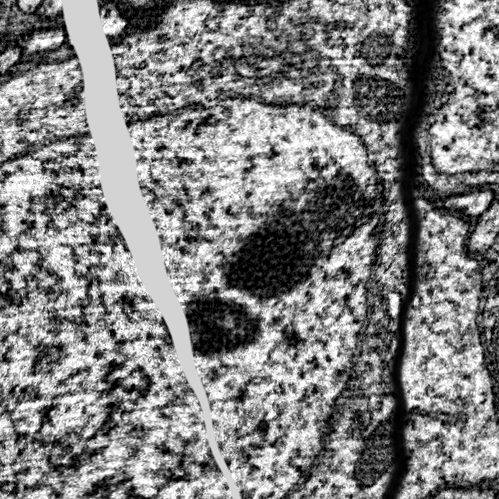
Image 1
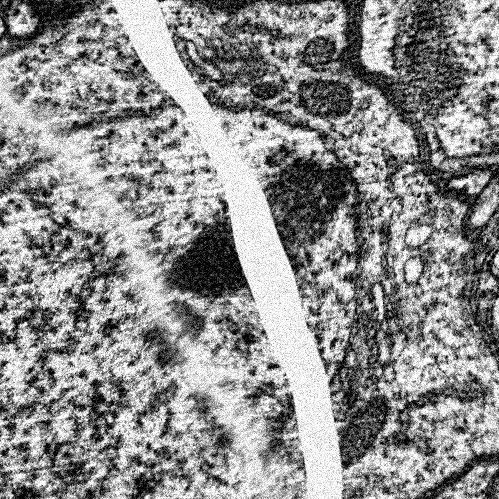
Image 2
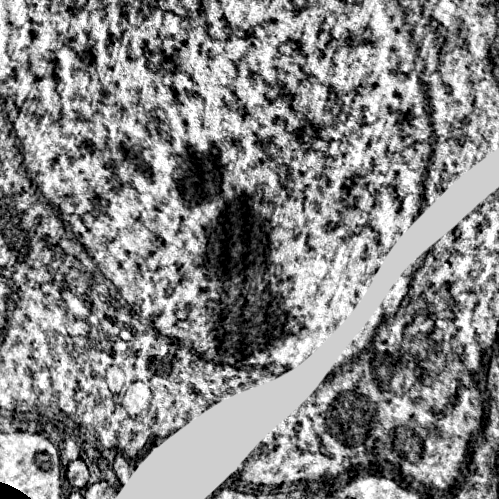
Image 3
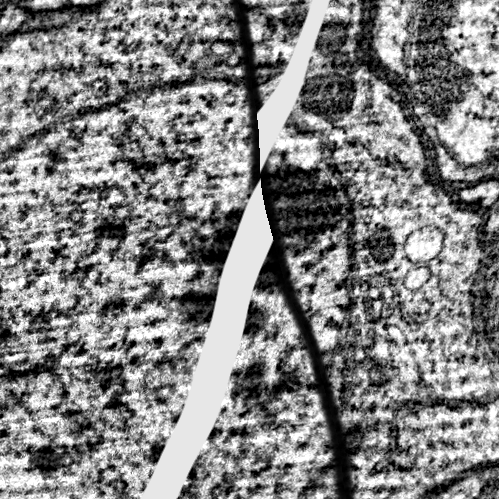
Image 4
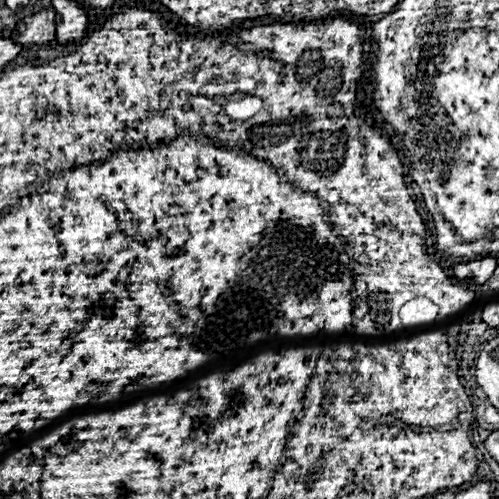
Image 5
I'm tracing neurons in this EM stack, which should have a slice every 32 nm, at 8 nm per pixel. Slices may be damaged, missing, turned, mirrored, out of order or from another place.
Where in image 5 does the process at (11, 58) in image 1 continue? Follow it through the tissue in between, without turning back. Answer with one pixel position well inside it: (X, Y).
(2, 51)

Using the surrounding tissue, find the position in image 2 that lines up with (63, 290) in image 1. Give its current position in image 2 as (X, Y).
(52, 326)

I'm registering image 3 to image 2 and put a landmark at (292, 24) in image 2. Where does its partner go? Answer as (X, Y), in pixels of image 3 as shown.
(447, 431)

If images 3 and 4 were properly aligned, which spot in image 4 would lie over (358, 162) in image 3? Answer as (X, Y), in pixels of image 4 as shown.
(119, 171)

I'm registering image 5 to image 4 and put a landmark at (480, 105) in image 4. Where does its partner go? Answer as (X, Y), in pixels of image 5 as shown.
(481, 174)

